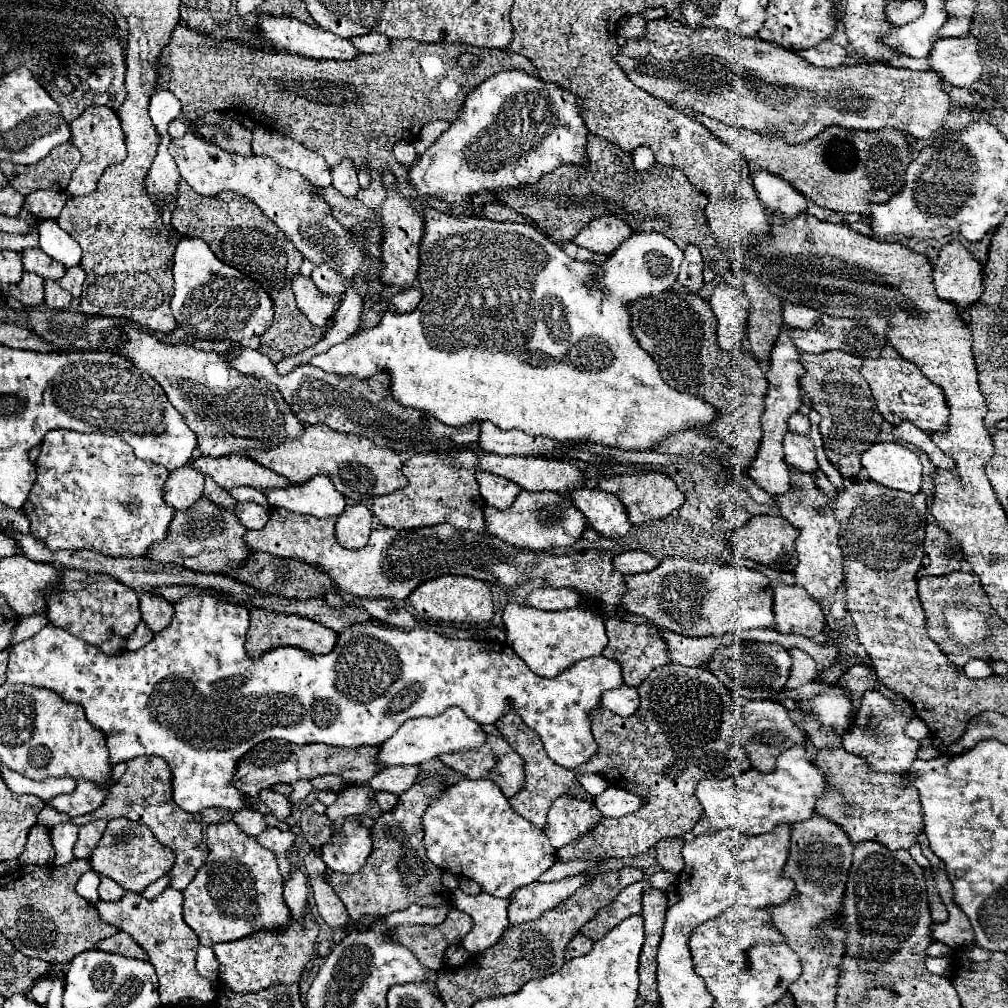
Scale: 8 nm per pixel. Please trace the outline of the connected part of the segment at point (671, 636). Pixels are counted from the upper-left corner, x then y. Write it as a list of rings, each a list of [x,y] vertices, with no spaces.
[[[661,629],[661,635],[669,643],[669,657],[673,659],[673,663],[681,663],[689,667],[705,665],[711,653],[725,643],[725,635],[723,637],[683,637],[665,629]]]

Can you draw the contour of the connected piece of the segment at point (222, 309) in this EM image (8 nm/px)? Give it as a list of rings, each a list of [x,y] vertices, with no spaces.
[[[183,237],[177,243],[173,259],[175,295],[171,299],[171,311],[179,327],[195,339],[209,341],[243,341],[253,335],[263,335],[273,323],[273,299],[255,283],[255,279],[219,261],[213,251],[201,239]]]

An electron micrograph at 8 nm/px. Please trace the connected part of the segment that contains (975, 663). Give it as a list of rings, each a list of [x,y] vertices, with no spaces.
[[[971,659],[971,661],[967,661],[963,669],[965,669],[965,675],[969,675],[969,677],[973,677],[973,679],[989,677],[989,675],[993,673],[991,665],[989,665],[987,661],[981,661],[981,659]]]

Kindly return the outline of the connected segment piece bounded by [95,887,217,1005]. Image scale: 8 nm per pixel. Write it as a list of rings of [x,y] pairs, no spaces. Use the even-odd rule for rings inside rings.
[[[167,887],[161,895],[157,895],[153,901],[143,899],[139,893],[129,893],[117,901],[117,903],[97,903],[97,911],[101,919],[107,919],[107,923],[113,923],[117,929],[129,933],[141,949],[147,951],[151,965],[157,971],[159,977],[159,997],[165,1005],[175,1005],[181,999],[199,999],[205,1005],[215,1003],[215,983],[199,977],[195,969],[195,955],[199,947],[199,939],[195,931],[187,927],[181,915],[181,893]]]

